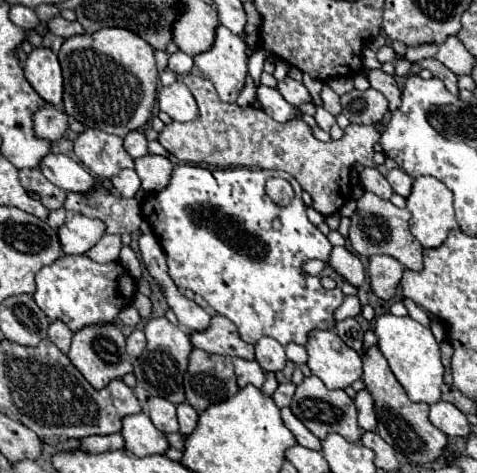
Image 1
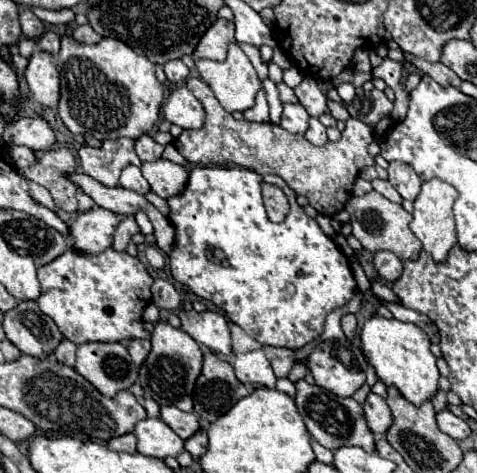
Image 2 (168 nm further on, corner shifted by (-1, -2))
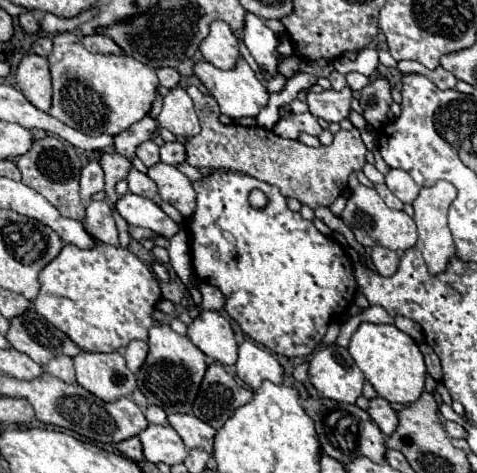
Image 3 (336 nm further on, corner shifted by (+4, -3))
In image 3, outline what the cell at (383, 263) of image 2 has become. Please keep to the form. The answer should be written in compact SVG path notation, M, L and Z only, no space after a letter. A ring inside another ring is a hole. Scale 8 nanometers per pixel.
M383 246L373 248L371 260L373 260L373 266L377 268L377 272L381 276L393 276L397 266L399 266L399 254L389 250L389 248L383 248Z

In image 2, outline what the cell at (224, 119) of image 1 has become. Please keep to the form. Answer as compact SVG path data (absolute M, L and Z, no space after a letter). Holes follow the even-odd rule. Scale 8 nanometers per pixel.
M190 77L186 87L194 93L194 97L202 103L206 111L206 123L198 131L182 131L178 139L174 139L174 147L196 165L240 165L252 169L260 175L274 173L280 175L288 187L296 195L308 197L310 205L324 215L334 215L352 195L354 181L358 173L370 165L374 159L368 153L368 145L372 143L372 129L364 125L360 119L348 119L346 129L342 131L340 141L328 141L322 147L306 141L304 135L294 135L284 131L274 123L248 123L236 121L228 111L222 109L212 89L200 79Z

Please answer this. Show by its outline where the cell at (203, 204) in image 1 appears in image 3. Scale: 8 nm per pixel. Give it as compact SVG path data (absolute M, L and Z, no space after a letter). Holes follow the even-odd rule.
M215 170L201 180L195 180L193 190L197 192L197 208L193 216L187 218L187 228L191 232L191 262L195 276L223 292L225 312L251 340L287 358L309 356L315 346L321 344L327 326L339 320L355 298L357 282L347 252L339 242L323 236L313 222L301 218L299 212L289 210L279 188L273 184L241 172ZM255 188L267 196L269 202L265 208L253 208L249 204L249 192Z

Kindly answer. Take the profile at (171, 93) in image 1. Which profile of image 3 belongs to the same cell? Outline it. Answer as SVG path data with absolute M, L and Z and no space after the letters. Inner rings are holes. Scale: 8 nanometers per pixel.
M177 86L169 90L169 94L163 98L163 110L157 116L157 122L159 126L183 138L191 138L199 132L199 118L185 88Z

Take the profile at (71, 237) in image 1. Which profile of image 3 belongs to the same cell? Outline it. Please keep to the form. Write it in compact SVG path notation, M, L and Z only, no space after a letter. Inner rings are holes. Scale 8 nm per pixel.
M105 200L103 202L89 202L83 226L87 228L87 232L91 232L91 236L95 236L95 242L113 244L113 246L119 244L111 206Z

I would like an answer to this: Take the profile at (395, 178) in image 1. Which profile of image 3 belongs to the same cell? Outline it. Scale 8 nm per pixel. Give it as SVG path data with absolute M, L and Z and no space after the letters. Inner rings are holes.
M391 168L385 174L385 184L403 204L411 204L419 194L419 186L415 184L415 180L411 180L411 176L401 168Z

